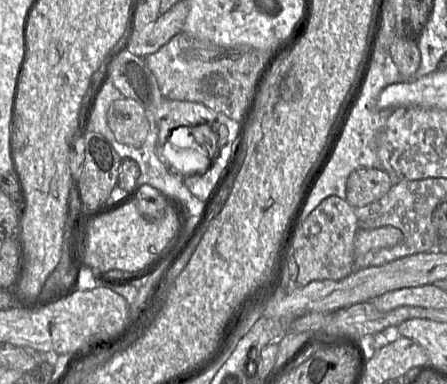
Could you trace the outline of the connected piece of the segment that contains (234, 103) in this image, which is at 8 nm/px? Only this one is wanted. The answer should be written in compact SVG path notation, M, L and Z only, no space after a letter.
M182 31L158 51L144 57L144 61L156 77L164 99L201 103L240 122L262 82L264 69L261 68L266 56L264 51L222 47Z

